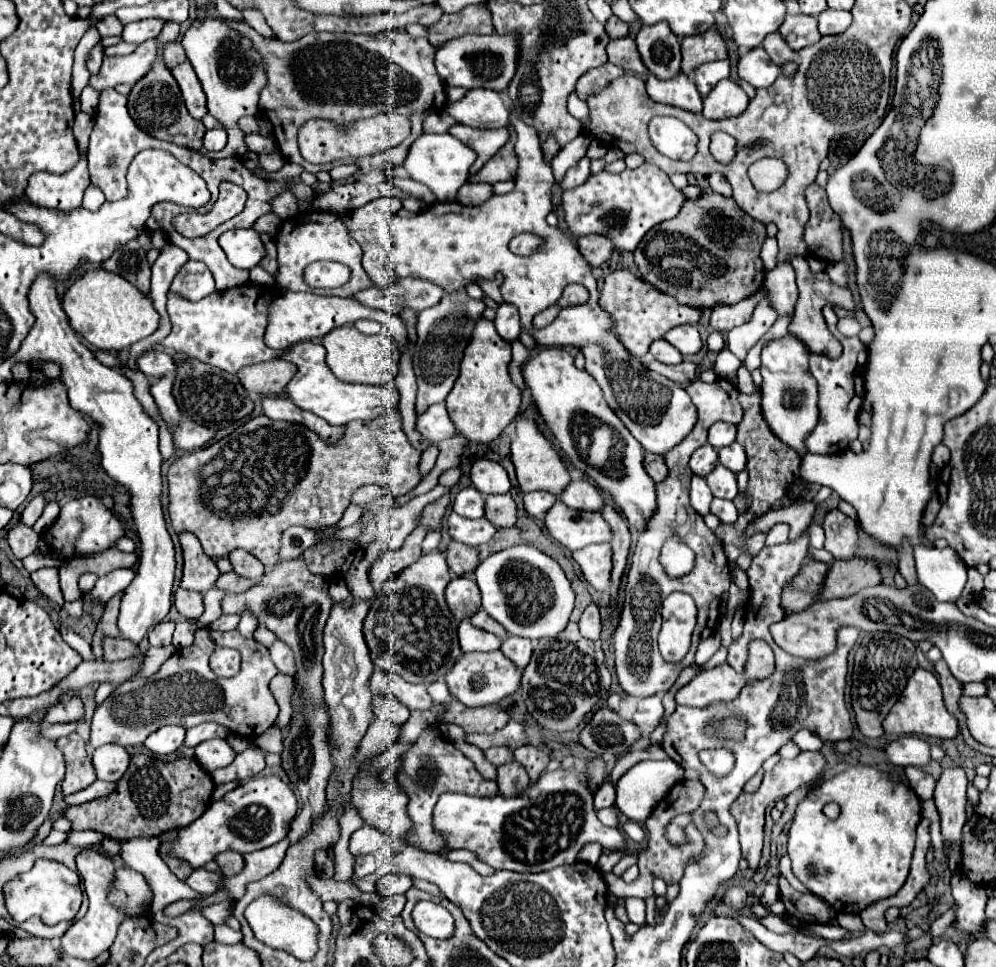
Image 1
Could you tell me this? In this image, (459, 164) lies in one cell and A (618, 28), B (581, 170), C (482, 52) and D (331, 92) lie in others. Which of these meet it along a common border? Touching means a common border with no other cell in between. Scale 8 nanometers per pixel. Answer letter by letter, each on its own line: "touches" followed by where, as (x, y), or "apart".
A: apart
B: apart
C: apart
D: touches (409, 147)

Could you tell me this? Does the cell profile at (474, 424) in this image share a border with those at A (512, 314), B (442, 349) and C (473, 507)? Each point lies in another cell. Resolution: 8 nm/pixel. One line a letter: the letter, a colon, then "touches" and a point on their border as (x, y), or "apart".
A: touches (499, 333)
B: touches (462, 357)
C: apart

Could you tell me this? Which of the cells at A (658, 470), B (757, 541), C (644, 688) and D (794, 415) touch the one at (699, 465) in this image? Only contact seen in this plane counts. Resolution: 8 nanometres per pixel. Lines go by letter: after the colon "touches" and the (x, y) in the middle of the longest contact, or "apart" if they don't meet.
A: apart
B: apart
C: touches (691, 455)
D: apart

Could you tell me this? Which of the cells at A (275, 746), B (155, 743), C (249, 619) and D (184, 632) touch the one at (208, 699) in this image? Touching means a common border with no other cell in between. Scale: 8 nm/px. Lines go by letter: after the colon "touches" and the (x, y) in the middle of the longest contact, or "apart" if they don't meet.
A: touches (265, 731)
B: touches (161, 727)
C: touches (243, 635)
D: touches (192, 640)

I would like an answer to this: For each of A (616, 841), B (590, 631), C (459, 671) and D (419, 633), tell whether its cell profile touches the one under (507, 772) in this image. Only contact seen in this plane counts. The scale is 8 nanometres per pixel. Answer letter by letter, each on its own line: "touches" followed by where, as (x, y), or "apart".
A: touches (512, 796)
B: apart
C: apart
D: apart

